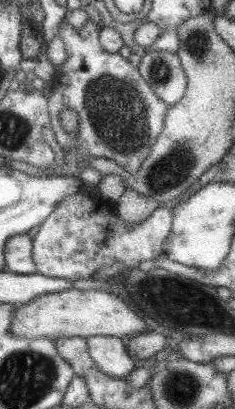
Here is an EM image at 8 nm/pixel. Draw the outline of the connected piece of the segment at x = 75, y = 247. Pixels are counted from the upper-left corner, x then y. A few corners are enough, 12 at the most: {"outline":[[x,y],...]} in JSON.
{"outline":[[73,193],[33,236],[36,272],[72,282],[160,256],[158,206],[136,225]]}

